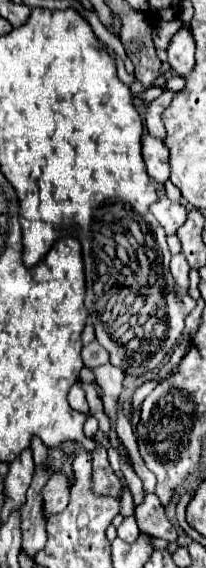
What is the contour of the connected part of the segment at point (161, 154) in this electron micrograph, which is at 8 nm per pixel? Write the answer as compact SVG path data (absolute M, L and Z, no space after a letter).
M145 132L141 138L141 150L147 174L153 180L165 184L169 180L169 150L165 148L163 140L157 140Z

